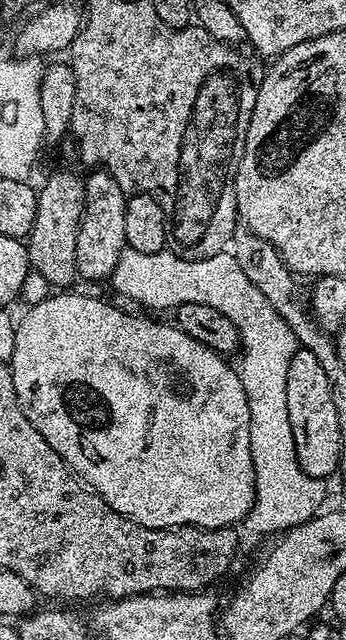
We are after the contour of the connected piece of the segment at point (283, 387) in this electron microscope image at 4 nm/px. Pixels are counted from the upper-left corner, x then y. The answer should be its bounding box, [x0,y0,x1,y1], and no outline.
[109,250,326,533]

